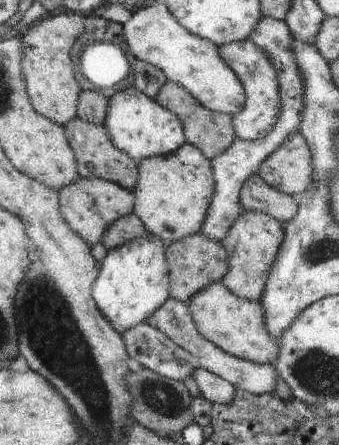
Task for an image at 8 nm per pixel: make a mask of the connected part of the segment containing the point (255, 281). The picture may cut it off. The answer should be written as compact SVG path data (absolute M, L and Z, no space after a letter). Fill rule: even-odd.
M240 211L236 223L232 223L228 235L221 240L222 247L228 253L228 271L222 279L224 287L238 297L260 302L264 283L268 279L268 271L278 255L282 239L284 239L284 225L275 217L258 211Z

